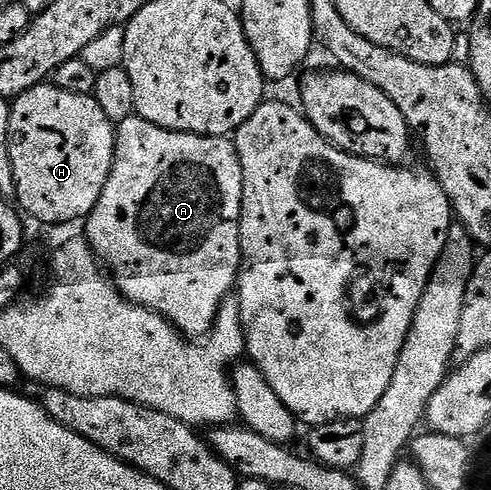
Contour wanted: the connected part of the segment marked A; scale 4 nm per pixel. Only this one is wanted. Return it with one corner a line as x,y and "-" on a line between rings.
135,113
115,128
114,161
106,189
86,220
87,241
120,294
131,303
169,319
185,337
207,336
240,274
242,165
235,142
222,135
167,131

